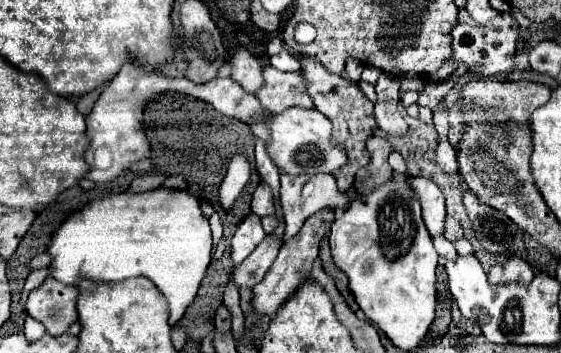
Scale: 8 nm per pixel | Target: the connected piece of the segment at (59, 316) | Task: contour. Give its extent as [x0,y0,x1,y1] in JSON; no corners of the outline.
[26,277,80,337]

